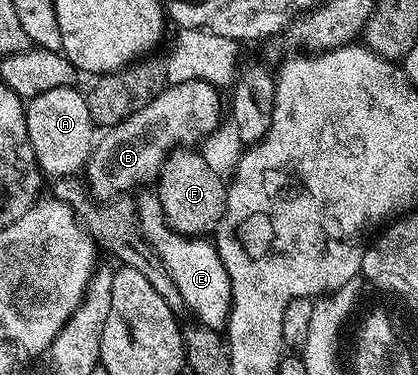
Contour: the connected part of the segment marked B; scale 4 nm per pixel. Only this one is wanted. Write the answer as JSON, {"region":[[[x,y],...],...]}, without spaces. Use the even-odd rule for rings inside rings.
{"region":[[[185,81],[163,88],[149,105],[137,109],[125,121],[110,128],[107,135],[91,149],[85,168],[85,183],[96,200],[114,199],[120,193],[131,193],[159,178],[163,162],[172,151],[202,144],[219,128],[225,115],[225,103],[219,100],[220,88],[205,81]]]}

